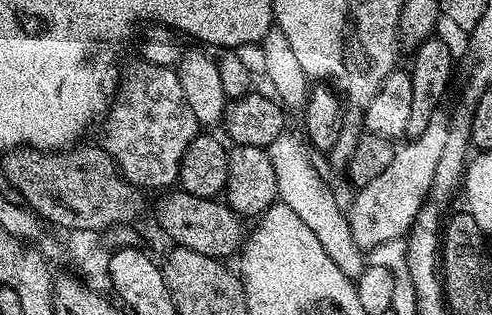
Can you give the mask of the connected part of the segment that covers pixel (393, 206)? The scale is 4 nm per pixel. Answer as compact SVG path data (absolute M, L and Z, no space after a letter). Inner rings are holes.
M438 109L427 121L427 129L419 133L419 137L402 142L396 148L394 160L375 181L371 181L366 187L360 188L353 196L353 204L348 209L349 228L353 234L353 240L358 247L370 249L381 245L385 241L400 239L409 233L409 226L413 223L421 208L424 206L429 196L429 186L433 183L435 165L439 161L439 156L443 153L443 145L447 142L447 133L449 132L450 116L444 115L444 110Z

